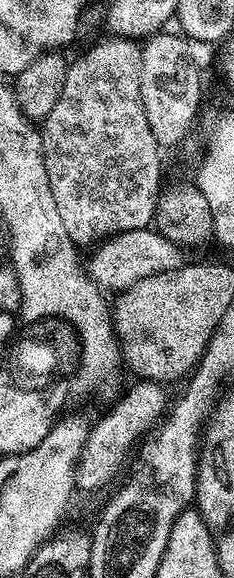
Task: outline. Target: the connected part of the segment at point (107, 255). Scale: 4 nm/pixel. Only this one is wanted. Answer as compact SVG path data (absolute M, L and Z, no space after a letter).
M153 227L116 233L113 237L105 238L92 252L94 253L90 255L89 261L87 257L87 273L94 285L102 291L124 291L151 275L179 269L187 261L181 246L167 240Z

